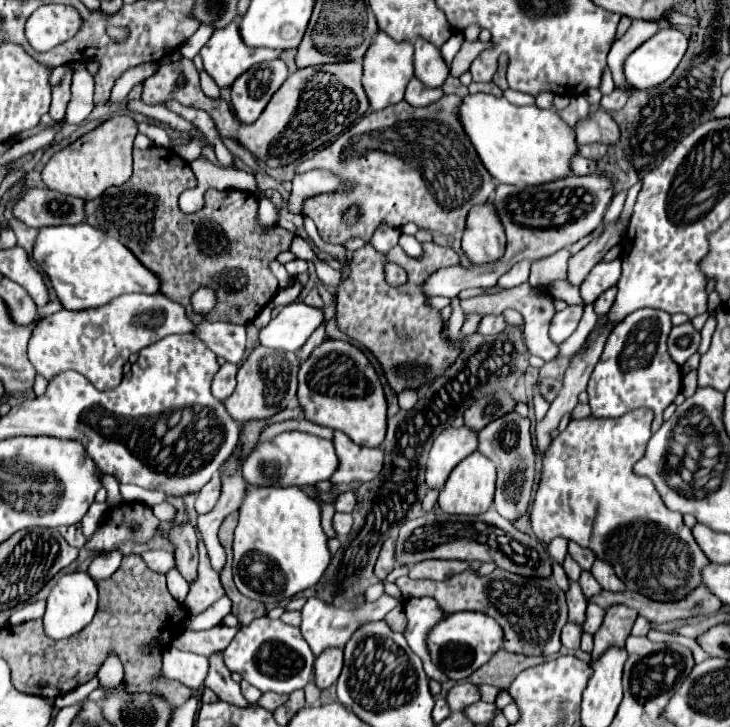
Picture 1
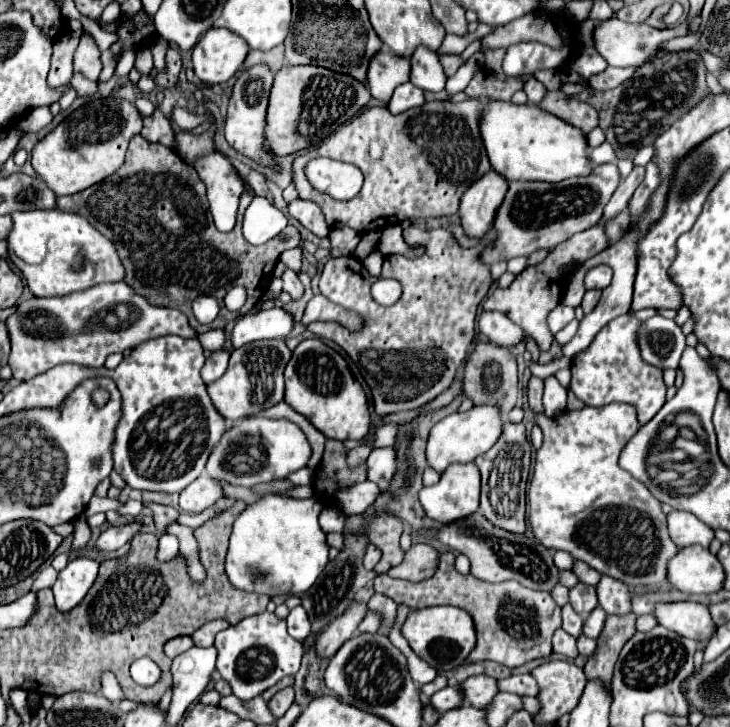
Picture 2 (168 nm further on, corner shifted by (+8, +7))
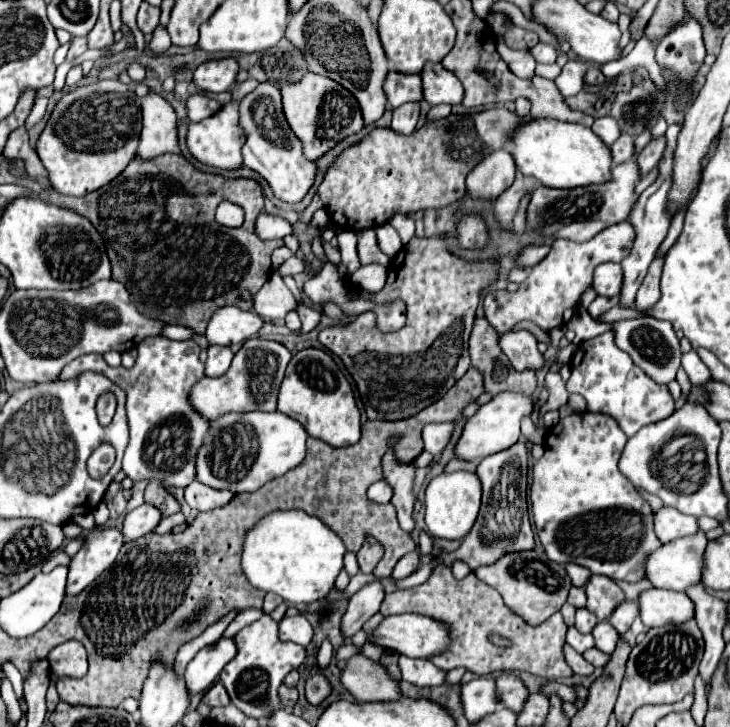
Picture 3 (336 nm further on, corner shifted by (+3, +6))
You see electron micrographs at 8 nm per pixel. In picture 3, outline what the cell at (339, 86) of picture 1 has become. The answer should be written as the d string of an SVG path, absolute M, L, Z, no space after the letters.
M305 74L301 82L287 84L281 88L283 94L283 112L291 130L301 138L305 156L309 160L319 160L325 152L335 148L341 140L357 134L363 128L363 118L359 112L359 104L343 86L333 82L331 78L319 74Z

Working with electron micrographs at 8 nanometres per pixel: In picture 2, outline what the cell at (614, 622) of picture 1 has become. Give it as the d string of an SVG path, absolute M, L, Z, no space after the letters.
M632 611L626 613L624 617L606 617L604 629L596 639L598 641L596 651L588 657L588 663L584 667L588 679L602 679L610 687L612 669L618 659L618 653L624 641L628 641L636 631L634 623L636 623L636 615Z

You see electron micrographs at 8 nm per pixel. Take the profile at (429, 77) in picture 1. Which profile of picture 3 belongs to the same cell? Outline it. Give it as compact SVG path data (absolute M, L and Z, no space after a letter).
M427 62L421 72L421 78L423 78L423 98L429 102L429 106L437 104L457 106L463 102L461 82L441 64Z

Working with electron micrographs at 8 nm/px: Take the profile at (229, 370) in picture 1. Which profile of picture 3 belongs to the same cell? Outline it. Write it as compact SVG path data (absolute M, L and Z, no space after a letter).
M209 346L207 350L207 360L205 360L205 376L219 376L225 374L231 366L233 352L227 346Z

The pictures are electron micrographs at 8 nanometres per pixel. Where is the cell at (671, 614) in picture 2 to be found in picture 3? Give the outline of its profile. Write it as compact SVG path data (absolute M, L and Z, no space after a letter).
M649 588L639 594L639 616L647 628L693 618L693 602L685 592Z

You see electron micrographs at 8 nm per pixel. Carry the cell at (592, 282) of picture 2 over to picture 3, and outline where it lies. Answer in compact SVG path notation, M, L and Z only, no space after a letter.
M607 262L595 268L593 290L599 296L619 296L621 284L623 284L623 270L619 264Z

